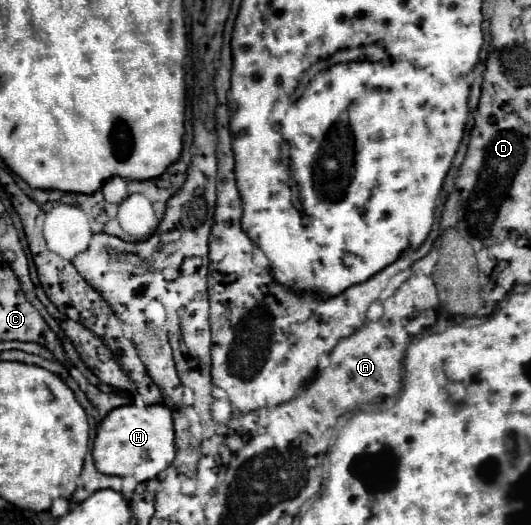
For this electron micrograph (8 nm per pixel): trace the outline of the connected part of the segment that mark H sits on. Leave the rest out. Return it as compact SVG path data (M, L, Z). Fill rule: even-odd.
M154 404L154 406L120 406L114 408L98 426L98 434L94 440L94 464L102 474L116 474L116 476L134 476L138 482L146 482L156 478L164 468L170 466L174 460L174 430L172 430L172 416L168 406Z

